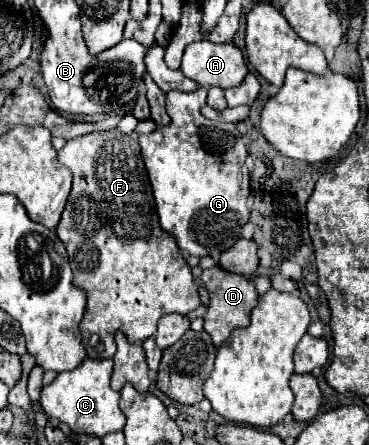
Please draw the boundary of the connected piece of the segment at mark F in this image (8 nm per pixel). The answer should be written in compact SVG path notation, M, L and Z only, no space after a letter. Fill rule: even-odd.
M117 130L93 132L69 140L59 150L59 162L67 166L73 174L73 190L69 194L63 216L57 224L57 236L65 244L69 262L73 268L73 284L87 292L87 318L81 320L83 346L93 358L111 358L115 346L115 332L121 330L131 342L143 342L155 334L157 322L163 314L189 314L201 306L199 286L193 280L191 268L185 262L175 238L169 232L163 232L157 218L153 190L141 160L139 142L133 134L121 134ZM97 334L101 344L105 344L103 354L95 354L95 348L89 348L89 336Z

